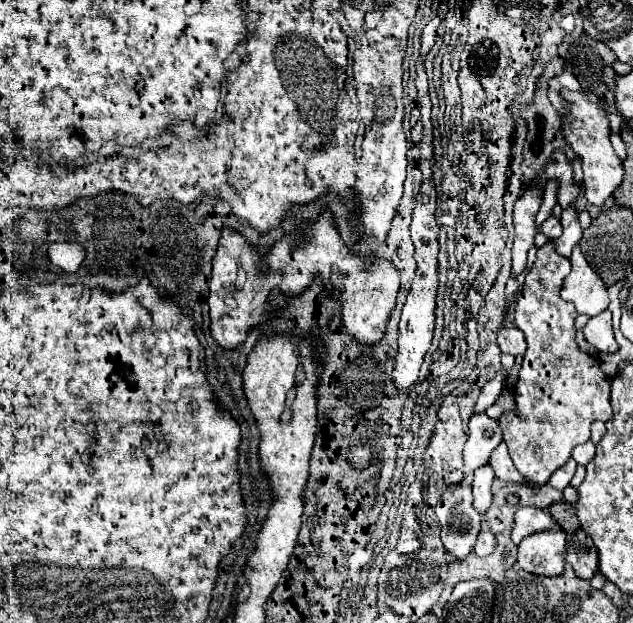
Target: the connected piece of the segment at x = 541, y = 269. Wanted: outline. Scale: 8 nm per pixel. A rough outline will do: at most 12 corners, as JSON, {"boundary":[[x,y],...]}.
{"boundary":[[554,239],[516,299],[528,349],[516,413],[498,423],[516,469],[548,483],[592,421],[610,379],[576,345],[560,299],[570,259]]}

